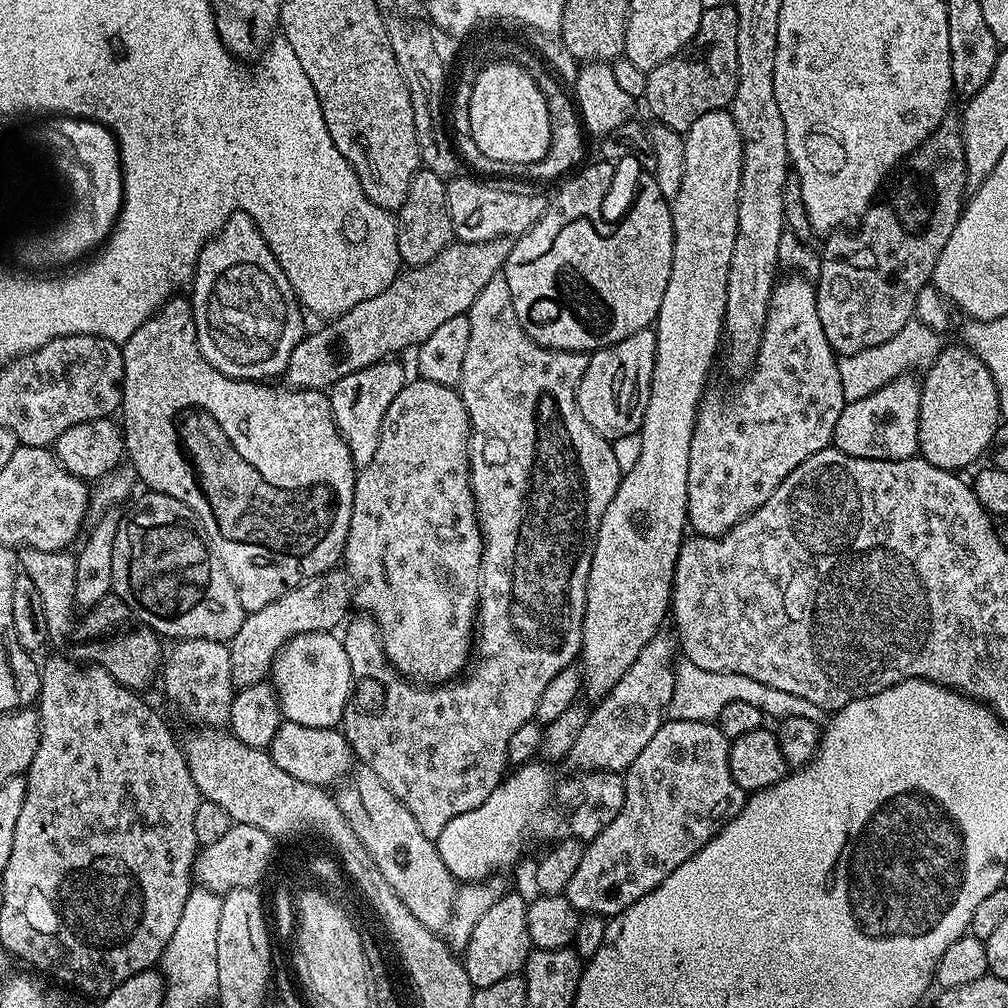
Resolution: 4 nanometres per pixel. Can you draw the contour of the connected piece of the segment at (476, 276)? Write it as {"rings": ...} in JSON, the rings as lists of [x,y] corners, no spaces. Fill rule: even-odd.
{"rings":[[[506,236],[477,244],[453,242],[446,250],[442,250],[442,254],[438,254],[438,258],[434,258],[434,262],[401,271],[394,283],[382,290],[382,294],[374,294],[374,298],[358,302],[354,310],[321,323],[324,325],[317,332],[309,331],[300,339],[282,373],[283,379],[288,379],[285,380],[287,387],[328,390],[333,384],[346,378],[346,374],[354,374],[366,366],[377,364],[379,360],[400,354],[396,352],[402,351],[403,348],[415,349],[423,340],[430,338],[430,334],[434,334],[434,330],[438,330],[442,322],[467,313],[474,298],[478,298],[478,293],[482,291],[482,286],[486,286],[490,278],[501,275],[512,245],[513,241]]]}

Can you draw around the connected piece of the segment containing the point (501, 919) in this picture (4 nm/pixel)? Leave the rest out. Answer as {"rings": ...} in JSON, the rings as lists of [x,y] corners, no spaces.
{"rings":[[[508,890],[498,898],[498,902],[494,902],[494,906],[490,906],[490,910],[486,910],[486,914],[482,914],[482,918],[478,918],[474,934],[470,934],[470,942],[462,953],[462,963],[473,989],[490,986],[501,978],[517,975],[523,969],[529,952],[533,951],[530,930],[526,930],[527,909],[528,900]]]}

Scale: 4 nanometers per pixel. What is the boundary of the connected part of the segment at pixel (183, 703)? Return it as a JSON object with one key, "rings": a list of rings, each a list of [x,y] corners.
{"rings":[[[194,638],[179,641],[175,647],[169,656],[167,653],[162,664],[165,694],[176,703],[182,715],[193,720],[193,725],[209,728],[227,725],[234,695],[228,644],[219,640]]]}

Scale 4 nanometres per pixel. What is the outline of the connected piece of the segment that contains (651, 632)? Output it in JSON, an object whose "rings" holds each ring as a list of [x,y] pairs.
{"rings":[[[721,110],[718,112],[707,112],[690,126],[688,132],[683,133],[684,145],[686,146],[686,174],[682,174],[682,186],[678,186],[678,194],[671,200],[672,206],[672,225],[674,226],[674,258],[670,266],[670,282],[666,282],[666,294],[662,294],[662,306],[656,315],[654,331],[656,334],[656,361],[652,371],[652,381],[650,382],[650,394],[646,402],[646,414],[644,421],[638,433],[640,438],[640,453],[638,462],[634,462],[634,470],[623,473],[620,477],[620,485],[610,498],[610,506],[606,506],[606,514],[602,514],[602,526],[598,526],[596,535],[596,545],[592,551],[592,565],[590,566],[590,578],[588,579],[588,589],[586,590],[586,610],[584,611],[584,621],[582,622],[582,642],[580,643],[580,654],[578,657],[578,667],[584,673],[583,691],[586,696],[592,699],[592,702],[599,702],[608,695],[610,690],[634,666],[638,654],[642,654],[642,646],[646,642],[653,640],[661,631],[660,628],[670,616],[672,606],[672,583],[676,573],[676,563],[680,547],[684,545],[686,539],[686,529],[688,523],[688,487],[686,478],[688,477],[688,459],[690,458],[690,438],[694,434],[694,422],[700,409],[700,402],[706,395],[706,389],[709,387],[708,375],[712,372],[712,363],[716,360],[716,350],[721,349],[722,337],[724,336],[724,315],[726,314],[726,286],[728,285],[728,275],[730,274],[730,258],[734,255],[734,242],[738,234],[738,202],[740,201],[740,183],[742,182],[742,158],[744,157],[744,147],[742,138],[738,134],[738,126],[734,122],[731,111]]]}

